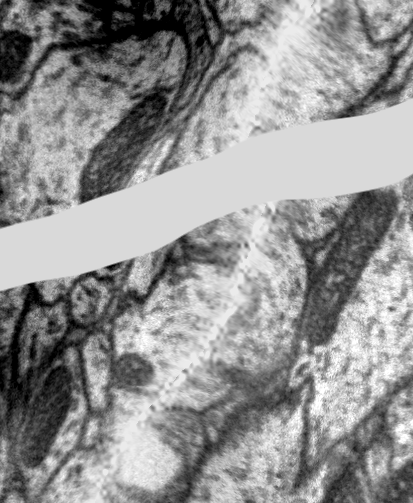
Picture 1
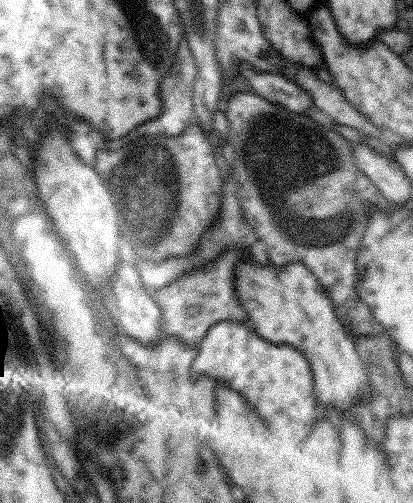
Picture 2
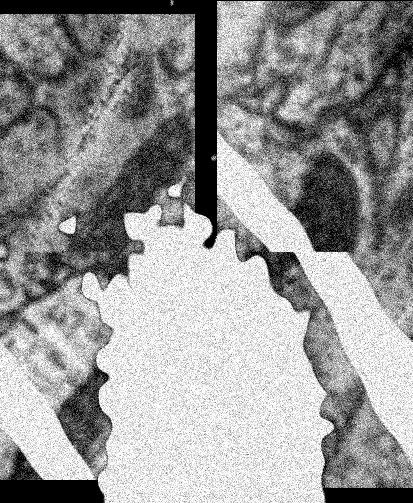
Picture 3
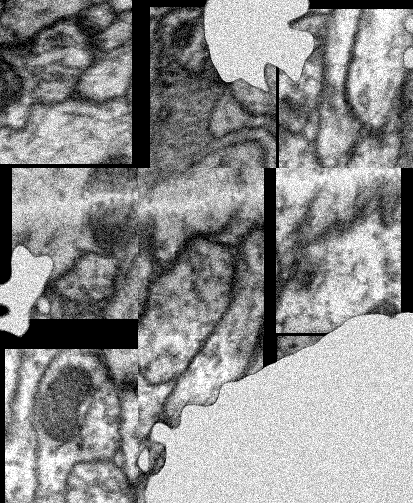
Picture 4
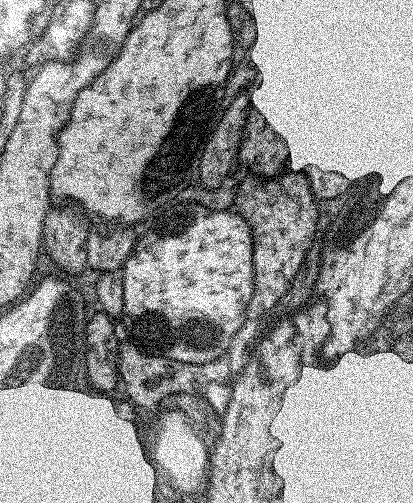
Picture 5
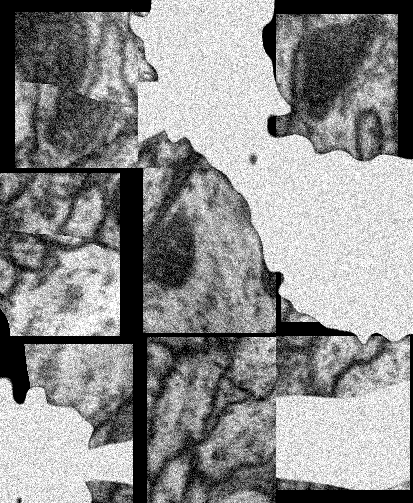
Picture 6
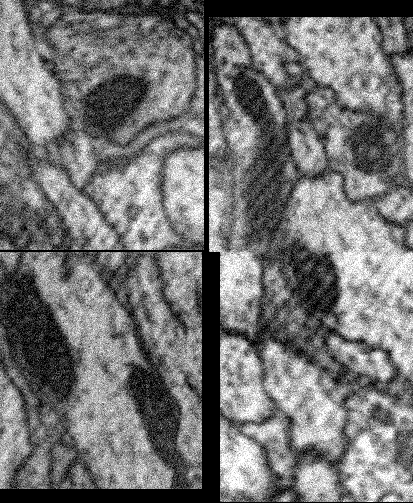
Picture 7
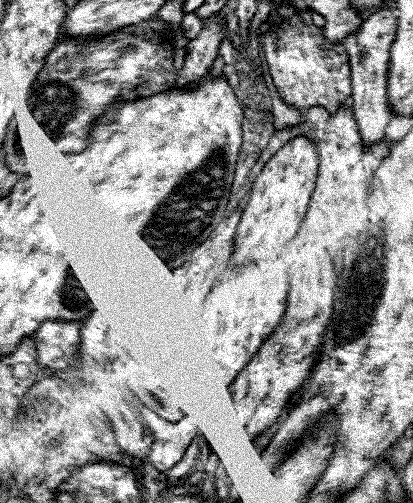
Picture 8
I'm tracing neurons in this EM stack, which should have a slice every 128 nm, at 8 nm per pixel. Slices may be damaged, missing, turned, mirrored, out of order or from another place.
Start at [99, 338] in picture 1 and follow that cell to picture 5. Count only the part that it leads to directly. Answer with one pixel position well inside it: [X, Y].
[109, 286]

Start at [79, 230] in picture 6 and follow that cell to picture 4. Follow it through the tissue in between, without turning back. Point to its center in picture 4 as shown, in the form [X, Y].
[109, 78]

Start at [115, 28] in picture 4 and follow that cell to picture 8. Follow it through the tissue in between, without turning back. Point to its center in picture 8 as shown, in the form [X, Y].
[192, 25]

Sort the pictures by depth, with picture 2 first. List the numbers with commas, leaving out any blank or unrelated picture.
2, 6, 7, 4, 8, 1, 3, 5

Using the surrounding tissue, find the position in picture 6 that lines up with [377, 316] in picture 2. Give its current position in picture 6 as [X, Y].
[119, 406]

